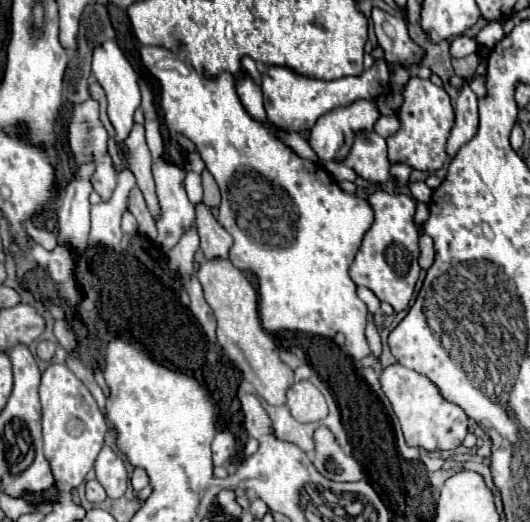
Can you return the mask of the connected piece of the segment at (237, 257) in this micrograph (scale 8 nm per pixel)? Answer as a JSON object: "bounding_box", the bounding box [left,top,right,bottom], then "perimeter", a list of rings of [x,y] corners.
{"bounding_box":[141,46,373,360],"perimeter":[[[141,46],[141,60],[145,64],[145,68],[159,80],[161,84],[161,110],[163,110],[163,120],[167,124],[167,128],[171,130],[177,130],[181,132],[183,136],[187,136],[199,150],[201,158],[205,160],[207,164],[207,170],[215,176],[219,188],[221,188],[221,204],[219,204],[219,214],[217,214],[217,220],[219,224],[233,236],[233,246],[229,250],[229,260],[239,268],[239,270],[251,270],[257,280],[259,280],[259,318],[261,318],[261,326],[267,330],[267,332],[279,332],[279,330],[301,330],[301,332],[311,332],[311,334],[319,334],[319,336],[329,336],[333,338],[337,332],[345,334],[344,351],[352,360],[361,360],[365,356],[371,354],[369,350],[369,344],[365,340],[365,326],[367,326],[367,306],[365,302],[357,296],[357,286],[355,282],[349,278],[349,264],[351,264],[351,258],[357,254],[357,250],[361,248],[363,244],[363,236],[367,234],[367,230],[371,228],[373,224],[373,214],[371,214],[371,208],[367,206],[365,200],[357,198],[355,194],[347,194],[343,192],[337,182],[315,162],[311,160],[305,160],[301,158],[299,154],[295,154],[283,140],[277,138],[277,126],[265,126],[261,124],[259,120],[255,120],[247,108],[243,106],[241,98],[237,96],[237,90],[235,90],[235,80],[231,78],[231,74],[223,72],[217,80],[207,80],[205,76],[201,76],[195,68],[191,68],[191,65],[183,62],[179,57],[179,54],[173,54],[169,50],[163,50],[159,46]]]}

